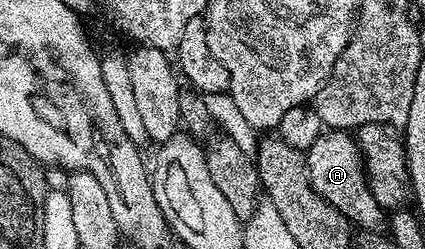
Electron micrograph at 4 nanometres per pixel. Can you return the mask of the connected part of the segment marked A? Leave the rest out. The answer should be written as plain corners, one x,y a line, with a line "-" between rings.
322,130
319,141
315,141
315,145
309,147
305,164
309,167
311,185
315,193
319,193
323,201
335,205
335,209
339,209
354,228
361,231
386,230
386,208
381,207
371,193
365,176
365,163
361,159
361,148
357,146
356,138
349,131

